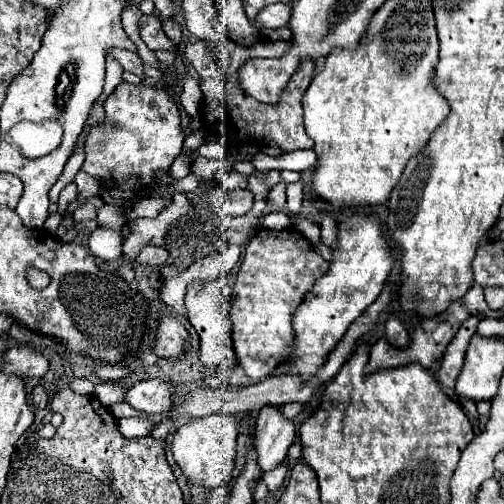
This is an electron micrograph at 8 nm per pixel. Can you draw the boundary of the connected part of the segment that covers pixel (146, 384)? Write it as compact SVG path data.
M140 380L126 390L126 402L146 414L168 414L174 400L172 386L164 380Z

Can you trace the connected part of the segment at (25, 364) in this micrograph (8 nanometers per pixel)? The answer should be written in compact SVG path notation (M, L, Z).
M12 346L4 352L4 364L2 364L2 372L6 374L14 374L20 378L28 378L28 376L42 376L48 370L48 360L28 348L28 346Z

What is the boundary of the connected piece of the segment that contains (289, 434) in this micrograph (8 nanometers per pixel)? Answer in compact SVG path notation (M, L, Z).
M264 406L258 414L254 432L254 450L258 454L258 464L262 470L260 480L256 484L256 490L262 492L258 496L260 500L268 496L268 486L262 482L262 476L284 462L292 442L294 442L294 424L288 418L284 418L278 408Z

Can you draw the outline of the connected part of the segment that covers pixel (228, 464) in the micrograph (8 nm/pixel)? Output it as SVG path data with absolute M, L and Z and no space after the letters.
M214 412L204 418L192 418L172 436L172 454L184 476L200 486L218 488L230 480L236 456L238 420L226 412Z

